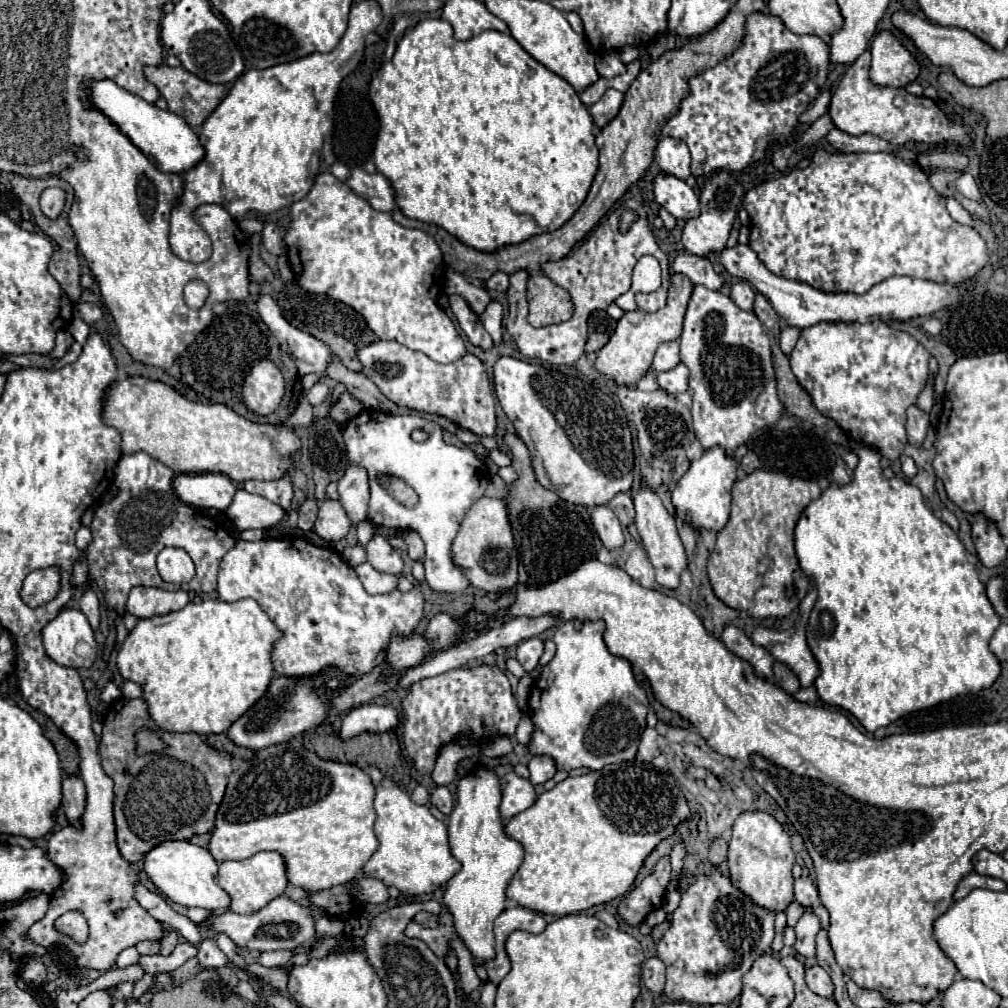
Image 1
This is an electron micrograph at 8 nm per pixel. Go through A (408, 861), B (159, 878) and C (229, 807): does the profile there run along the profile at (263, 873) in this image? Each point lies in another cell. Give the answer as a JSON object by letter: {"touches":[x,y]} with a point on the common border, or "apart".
{"A":"apart","B":{"touches":[221,886]},"C":{"touches":[262,851]}}

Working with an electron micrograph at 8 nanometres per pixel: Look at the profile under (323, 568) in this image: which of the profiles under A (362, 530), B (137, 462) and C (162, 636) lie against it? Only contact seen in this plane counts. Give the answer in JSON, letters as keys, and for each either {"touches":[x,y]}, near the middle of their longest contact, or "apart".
{"A":"apart","B":{"touches":[218,567]},"C":{"touches":[266,614]}}

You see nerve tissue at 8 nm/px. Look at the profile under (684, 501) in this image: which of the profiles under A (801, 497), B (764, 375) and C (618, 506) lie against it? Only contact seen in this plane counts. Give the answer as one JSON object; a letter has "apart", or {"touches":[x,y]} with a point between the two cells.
{"A":{"touches":[730,506]},"B":{"touches":[720,446]},"C":"apart"}

